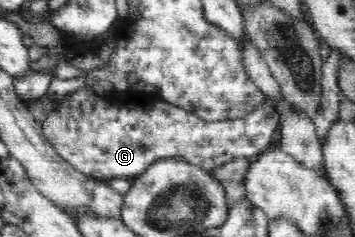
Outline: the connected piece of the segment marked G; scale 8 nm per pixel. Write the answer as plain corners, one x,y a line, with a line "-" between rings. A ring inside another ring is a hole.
88,86
66,95
48,112
43,125
44,137
66,163
76,171
96,180
135,178
149,165
165,157
182,158
192,165
212,170
243,157
254,158
268,151
274,133
281,125
272,103
262,104
244,118
204,121
192,112
162,101
156,107
140,103
134,107
118,105
107,95
99,96

